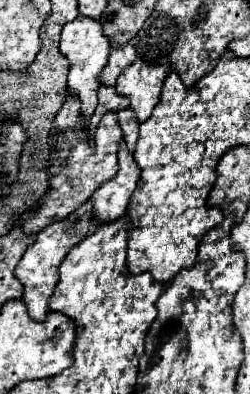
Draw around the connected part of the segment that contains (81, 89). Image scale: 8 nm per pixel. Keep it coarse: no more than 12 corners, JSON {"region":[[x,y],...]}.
{"region":[[100,21],[66,23],[60,53],[68,59],[68,91],[88,125],[98,75],[110,55]]}

